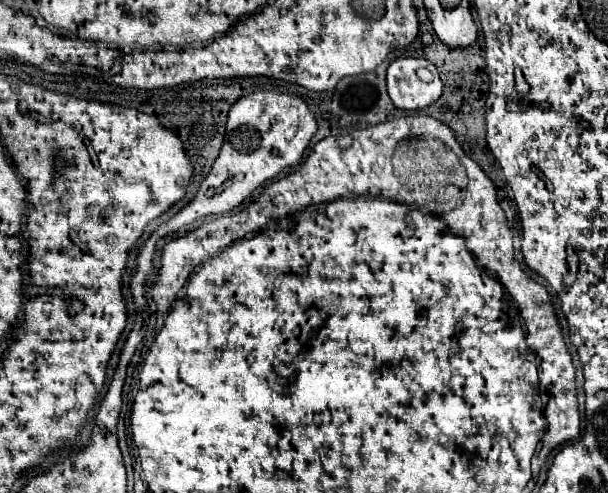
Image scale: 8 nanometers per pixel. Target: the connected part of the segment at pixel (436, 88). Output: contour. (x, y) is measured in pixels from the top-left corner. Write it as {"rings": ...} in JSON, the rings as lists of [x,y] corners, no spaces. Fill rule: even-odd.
{"rings":[[[400,57],[388,67],[388,95],[398,109],[418,111],[442,95],[442,81],[436,67],[428,59],[412,59]],[[418,69],[428,69],[432,73],[432,81],[422,81],[418,77]]]}

